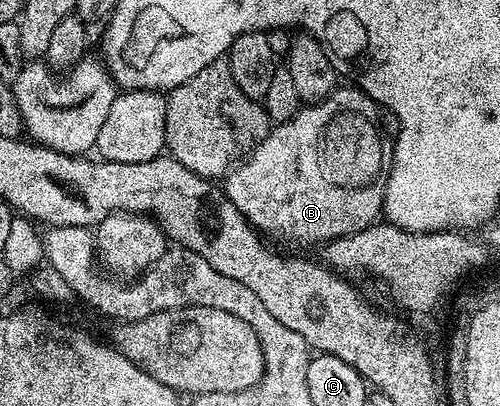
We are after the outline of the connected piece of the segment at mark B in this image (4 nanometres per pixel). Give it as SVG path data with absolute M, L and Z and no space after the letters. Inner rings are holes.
M343 87L335 88L334 92L329 93L326 98L322 101L315 101L313 103L307 104L304 109L304 117L306 113L306 129L298 129L299 122L297 120L284 121L275 124L269 135L260 142L260 144L250 152L250 154L241 163L235 164L234 168L230 170L228 176L224 181L224 188L228 196L230 196L230 202L240 210L240 212L246 216L247 221L254 226L255 229L261 231L263 234L275 233L278 237L291 237L294 241L307 241L308 244L317 246L319 243L325 243L328 241L334 241L338 237L347 237L349 233L359 233L362 229L367 229L368 226L375 224L379 220L380 214L383 212L382 207L382 196L386 190L386 175L388 172L388 149L382 146L382 121L378 118L378 113L380 114L380 106L377 101L373 101L370 96L367 95L363 89L357 87L349 87L350 89L342 89Z

